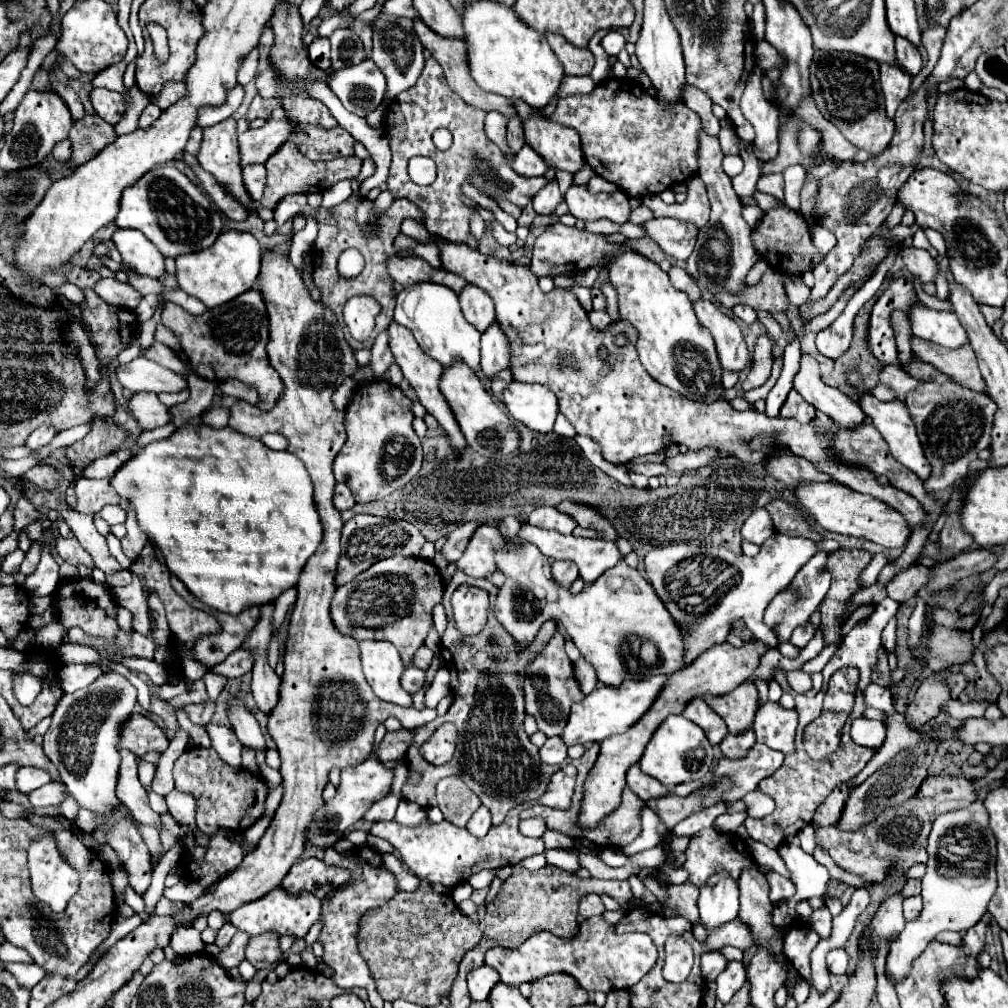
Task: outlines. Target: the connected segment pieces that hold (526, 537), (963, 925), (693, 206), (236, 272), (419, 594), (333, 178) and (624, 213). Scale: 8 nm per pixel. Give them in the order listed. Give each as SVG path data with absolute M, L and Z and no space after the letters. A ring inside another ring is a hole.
M523 525L519 531L519 537L523 541L529 541L533 545L539 547L539 551L549 557L551 561L557 559L567 559L567 561L575 561L579 567L579 575L583 577L585 583L593 583L595 579L599 579L599 575L603 575L603 571L615 567L623 555L617 549L615 541L605 541L605 539L583 539L583 537L575 537L575 535L563 535L557 531L547 531L547 529L539 529L533 525Z
M981 801L971 803L965 809L947 811L939 815L933 823L929 841L927 841L927 873L923 877L923 911L921 917L909 921L903 933L891 941L891 949L887 955L887 979L895 985L907 977L911 963L919 953L927 947L931 939L939 931L967 931L971 929L987 911L987 903L997 889L997 873L995 873L995 837L989 829L987 811ZM951 833L957 843L947 845L943 839Z
M697 175L693 179L689 179L685 203L667 205L661 201L659 195L649 195L641 201L643 201L643 205L647 205L653 211L653 217L677 217L677 219L695 223L699 229L709 221L711 209L709 209L709 201L707 201L707 191L703 187L703 181Z
M225 231L209 249L177 257L177 281L187 295L197 297L205 307L213 309L235 299L243 291L253 289L255 279L259 275L259 267L261 267L259 241L245 231Z
M419 557L417 569L403 571L401 565L403 563L395 563L391 559L377 561L365 573L357 575L353 583L347 583L335 591L329 613L331 621L343 635L351 635L357 641L387 639L393 643L401 653L403 663L409 667L415 651L423 645L433 623L433 605L441 603L443 599L443 581L439 571Z
M285 143L271 159L265 163L267 167L267 187L261 197L261 205L275 209L275 205L285 197L293 193L323 193L325 189L333 187L335 183L343 179L353 179L361 171L361 159L357 157L339 157L333 161L311 161L305 155L301 155L295 145Z
M571 185L565 193L565 203L569 205L569 213L581 221L609 219L613 223L627 223L631 215L629 199L623 191L593 195L585 185Z

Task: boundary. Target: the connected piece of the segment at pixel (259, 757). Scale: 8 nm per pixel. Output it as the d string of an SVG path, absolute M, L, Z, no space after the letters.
M256 751L256 760L260 768L260 775L263 777L271 792L282 782L279 770L271 769L265 761L265 751Z

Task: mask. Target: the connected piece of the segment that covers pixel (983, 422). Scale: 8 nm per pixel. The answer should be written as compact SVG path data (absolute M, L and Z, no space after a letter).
M921 383L907 393L907 409L917 427L925 457L933 467L931 477L923 483L931 493L953 487L963 475L967 475L967 467L977 459L977 453L991 445L991 427L997 407L991 403L989 395L975 393L957 383Z

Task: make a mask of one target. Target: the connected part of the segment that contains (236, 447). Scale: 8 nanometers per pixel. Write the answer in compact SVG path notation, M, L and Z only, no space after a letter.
M183 425L169 439L153 441L153 443L145 445L131 461L127 461L113 475L111 485L121 495L121 505L119 507L125 509L125 511L127 509L135 509L139 527L143 531L147 531L147 535L159 545L159 549L165 555L169 571L175 577L179 577L189 587L191 595L195 595L201 603L205 603L207 607L217 609L221 613L239 615L243 609L247 609L251 605L261 607L261 605L267 605L267 603L275 603L275 599L285 589L297 585L301 569L305 567L307 559L315 553L315 549L317 549L317 545L321 543L321 537L323 537L321 521L319 521L319 515L317 515L315 503L313 503L313 483L311 483L303 463L295 455L291 455L287 451L271 451L259 439L245 437L245 435L237 433L237 431L233 431L231 427L227 427L227 429L211 429L211 427L205 427L205 425L201 425L201 427Z

